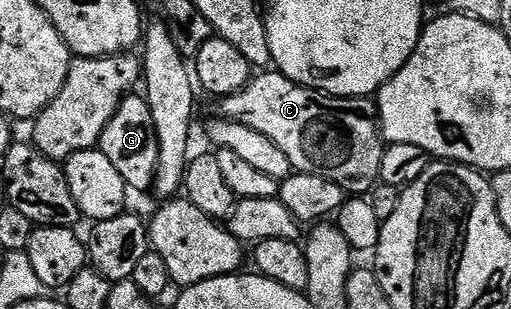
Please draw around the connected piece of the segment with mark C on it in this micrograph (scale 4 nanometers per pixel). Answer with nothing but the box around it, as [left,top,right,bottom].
[220,71,386,195]

